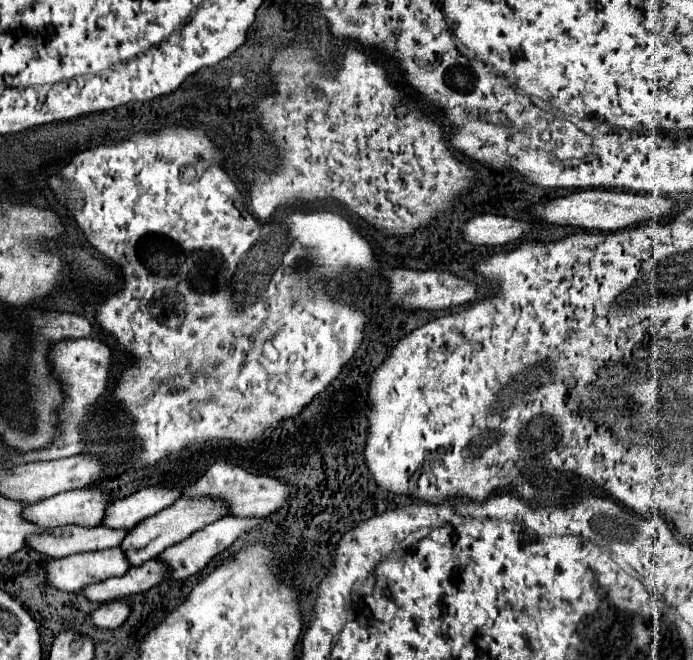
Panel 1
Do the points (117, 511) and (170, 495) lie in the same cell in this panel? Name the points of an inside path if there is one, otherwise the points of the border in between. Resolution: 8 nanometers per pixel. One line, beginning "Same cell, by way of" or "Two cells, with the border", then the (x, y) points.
Same cell, by way of (156, 502)

